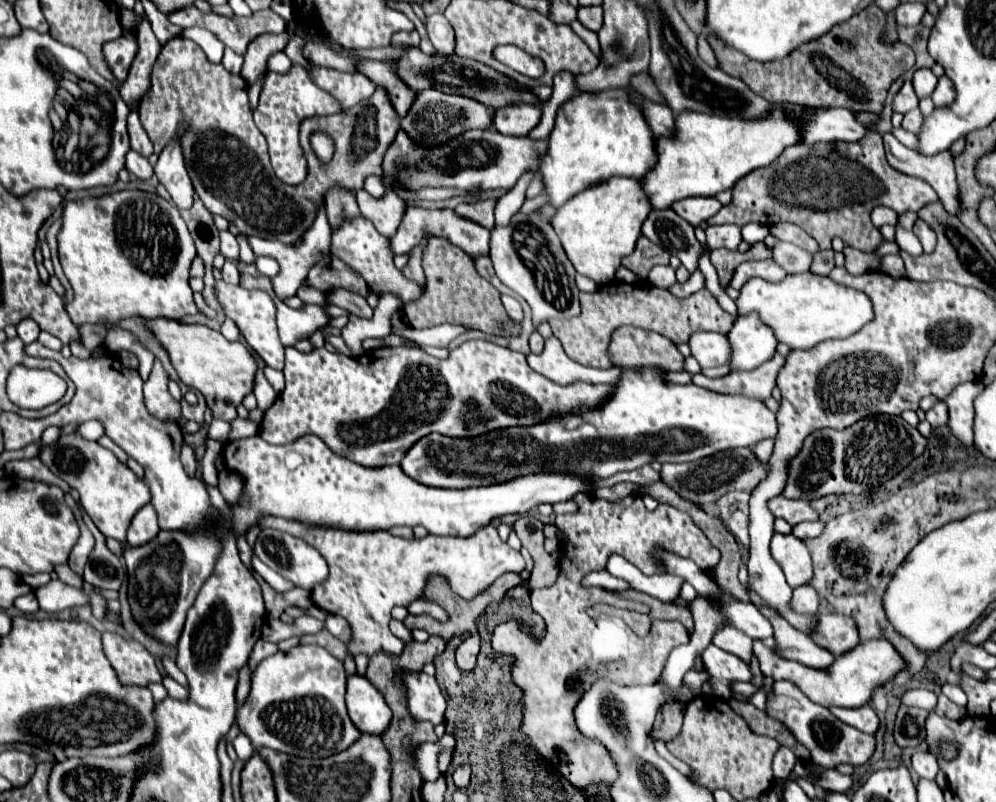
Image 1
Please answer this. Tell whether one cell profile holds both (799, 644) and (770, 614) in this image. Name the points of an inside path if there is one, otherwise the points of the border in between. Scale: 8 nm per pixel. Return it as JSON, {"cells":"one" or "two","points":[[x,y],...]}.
{"cells":"one","points":[[784,630]]}

